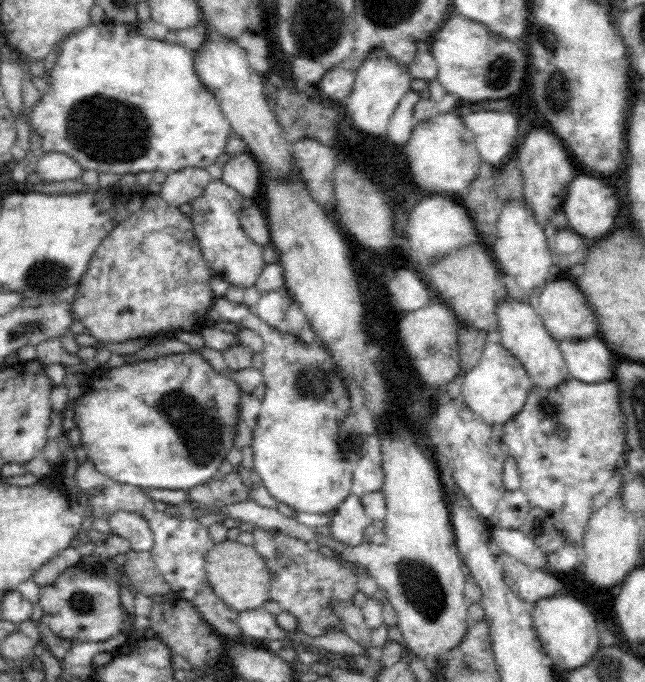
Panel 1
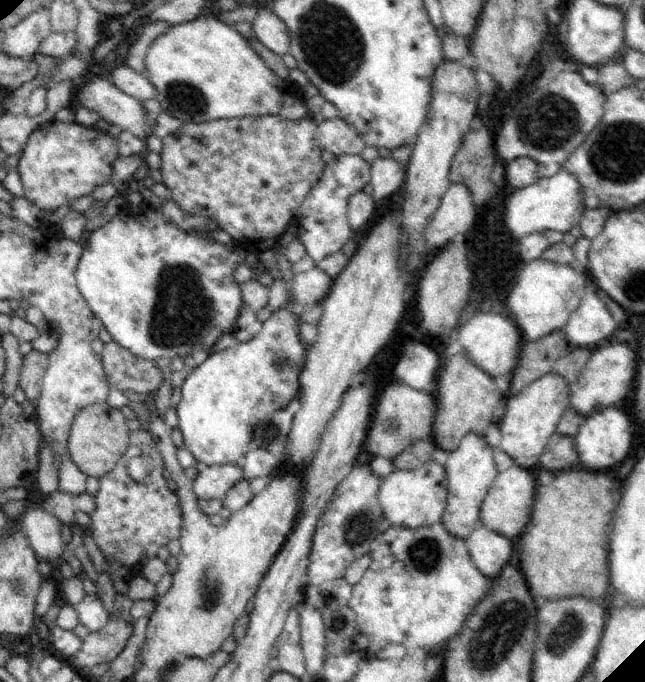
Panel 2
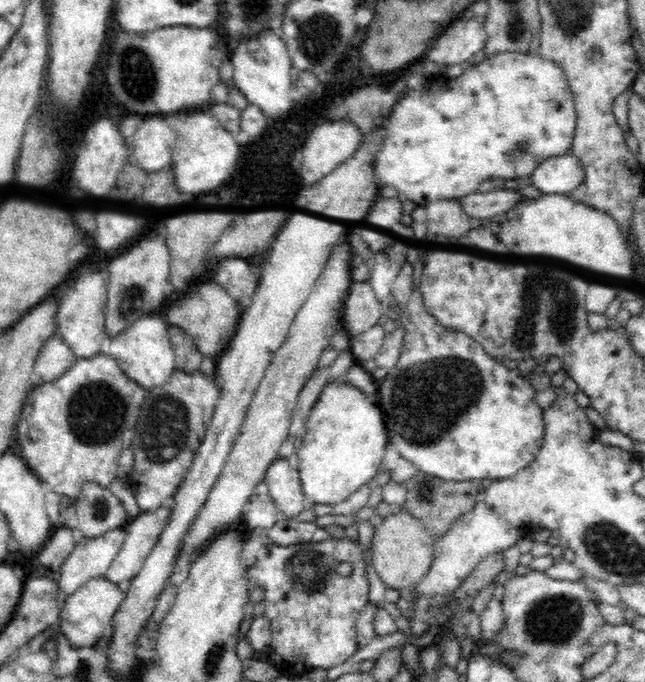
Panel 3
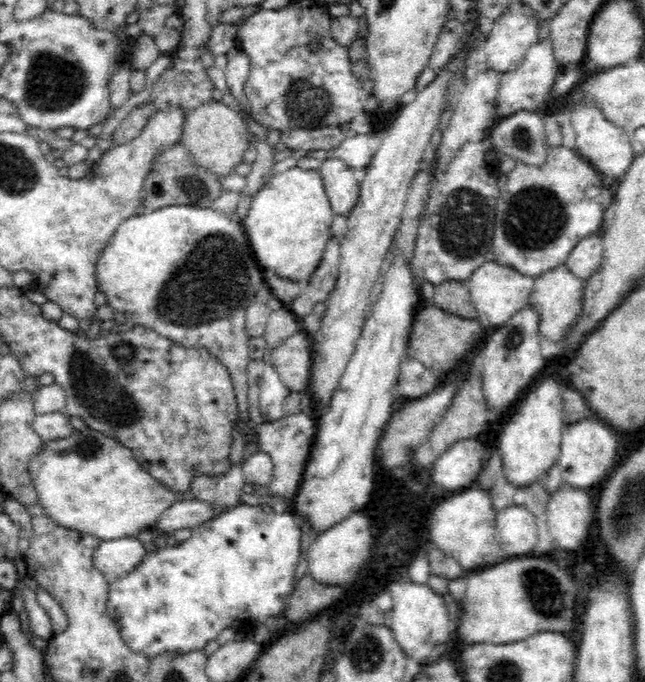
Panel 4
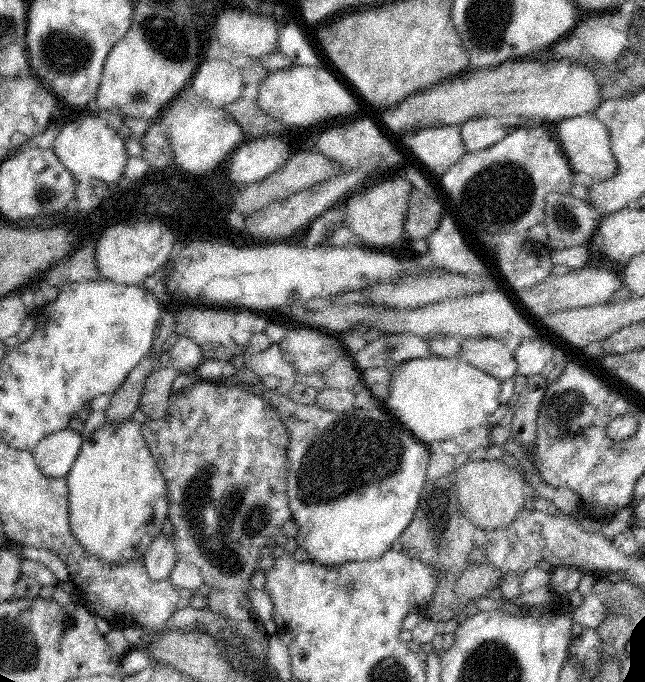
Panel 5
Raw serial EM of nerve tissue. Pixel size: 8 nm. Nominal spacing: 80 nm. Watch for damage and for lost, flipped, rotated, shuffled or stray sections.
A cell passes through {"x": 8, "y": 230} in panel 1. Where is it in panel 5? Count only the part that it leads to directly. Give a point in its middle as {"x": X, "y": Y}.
{"x": 120, "y": 502}

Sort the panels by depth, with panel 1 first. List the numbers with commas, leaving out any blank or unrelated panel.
1, 2, 3, 4, 5

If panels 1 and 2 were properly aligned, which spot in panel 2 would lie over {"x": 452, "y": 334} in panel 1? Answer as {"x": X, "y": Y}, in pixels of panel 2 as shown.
{"x": 417, "y": 430}

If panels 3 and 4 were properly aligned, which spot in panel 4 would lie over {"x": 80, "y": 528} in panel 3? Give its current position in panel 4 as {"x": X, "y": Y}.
{"x": 534, "y": 115}

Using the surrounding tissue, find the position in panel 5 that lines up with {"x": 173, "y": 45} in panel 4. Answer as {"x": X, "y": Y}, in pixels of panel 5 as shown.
{"x": 562, "y": 570}

